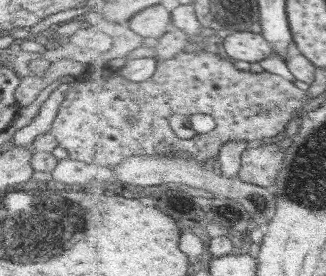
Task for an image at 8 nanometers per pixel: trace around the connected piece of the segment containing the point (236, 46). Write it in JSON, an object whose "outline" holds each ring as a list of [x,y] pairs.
{"outline":[[[248,30],[228,32],[222,45],[231,59],[249,64],[258,63],[275,55],[271,43],[261,32],[252,33]]]}

